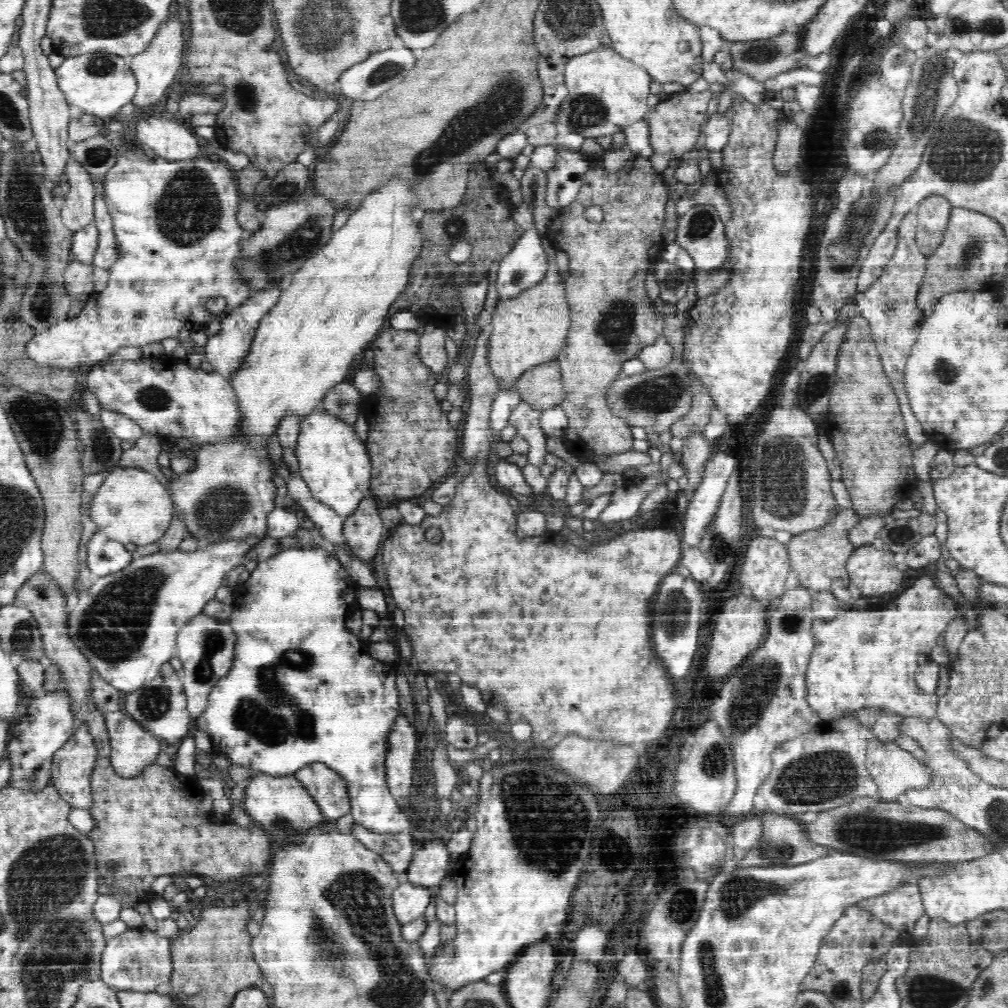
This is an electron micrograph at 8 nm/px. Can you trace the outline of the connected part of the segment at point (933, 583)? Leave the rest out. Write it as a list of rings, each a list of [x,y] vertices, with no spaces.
[[[930,574],[916,575],[910,582],[910,586],[904,589],[897,598],[894,598],[890,604],[882,606],[880,610],[878,608],[847,608],[848,612],[842,611],[836,618],[826,620],[815,624],[812,627],[812,632],[815,640],[815,649],[811,654],[809,662],[809,669],[806,675],[806,684],[808,689],[807,699],[811,707],[818,713],[820,720],[828,721],[832,719],[842,719],[848,713],[854,713],[857,710],[863,708],[876,708],[882,712],[897,714],[901,716],[928,716],[936,717],[936,706],[938,702],[937,695],[931,695],[923,693],[917,685],[917,682],[913,679],[915,672],[920,666],[929,661],[932,649],[938,644],[938,636],[942,634],[947,626],[948,622],[954,618],[958,605],[956,602],[948,596],[943,589],[938,585],[936,577],[930,576]]]

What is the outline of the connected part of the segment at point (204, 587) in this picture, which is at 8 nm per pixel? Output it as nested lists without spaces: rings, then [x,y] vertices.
[[[248,532],[244,536],[234,536],[201,543],[194,551],[180,548],[172,552],[154,552],[148,556],[138,556],[126,568],[101,576],[86,592],[73,600],[70,612],[70,631],[74,641],[90,661],[91,666],[112,686],[126,693],[148,684],[155,679],[160,666],[177,656],[176,634],[182,624],[192,616],[203,612],[203,608],[215,598],[215,592],[224,583],[226,574],[248,560],[250,551],[264,540],[266,532]]]

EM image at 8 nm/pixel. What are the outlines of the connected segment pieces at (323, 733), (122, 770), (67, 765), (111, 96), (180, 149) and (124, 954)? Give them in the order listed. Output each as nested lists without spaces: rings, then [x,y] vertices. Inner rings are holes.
[[[284,548],[284,550],[276,552],[274,556],[257,562],[257,567],[250,573],[248,580],[239,583],[232,590],[232,612],[227,622],[232,626],[232,632],[236,636],[234,662],[232,662],[228,672],[220,677],[220,680],[217,680],[206,696],[204,710],[198,716],[192,718],[191,730],[193,732],[197,730],[206,732],[212,740],[215,752],[226,755],[230,758],[232,764],[250,768],[254,774],[274,777],[295,776],[302,768],[308,767],[310,764],[320,762],[328,765],[338,773],[344,774],[344,777],[352,784],[351,796],[354,796],[354,799],[351,802],[351,814],[354,817],[355,825],[364,827],[364,830],[370,831],[374,835],[399,835],[409,833],[412,822],[404,812],[403,806],[390,794],[387,788],[384,762],[387,752],[386,734],[388,734],[388,728],[390,728],[394,716],[398,714],[398,710],[401,710],[401,708],[398,704],[398,691],[396,691],[396,681],[394,681],[392,670],[388,670],[388,672],[376,670],[374,676],[368,676],[370,670],[366,670],[364,666],[358,666],[358,660],[364,652],[364,644],[360,642],[358,636],[354,636],[346,628],[348,606],[350,604],[355,606],[357,589],[358,584],[350,578],[340,561],[324,550],[319,550],[319,548]],[[262,664],[268,664],[264,668],[266,668],[270,678],[262,678]]]
[[[125,711],[105,716],[111,736],[111,766],[122,777],[139,776],[148,766],[161,761],[164,742]]]
[[[82,720],[78,722],[73,735],[66,741],[64,747],[56,752],[51,767],[51,778],[56,782],[56,789],[59,790],[64,800],[72,804],[74,809],[90,811],[94,808],[92,774],[96,770],[98,758],[98,749],[96,749],[89,724]]]
[[[104,50],[64,57],[64,61],[54,70],[54,73],[65,102],[69,106],[78,106],[89,117],[98,121],[100,118],[118,114],[122,106],[133,102],[138,86],[136,76],[126,61],[127,58]]]
[[[151,116],[136,122],[135,133],[149,150],[166,160],[184,160],[198,154],[200,144],[192,127],[185,121]]]
[[[142,926],[129,928],[107,940],[101,960],[101,980],[116,991],[148,992],[160,983],[170,980],[173,971],[172,939],[164,938]]]

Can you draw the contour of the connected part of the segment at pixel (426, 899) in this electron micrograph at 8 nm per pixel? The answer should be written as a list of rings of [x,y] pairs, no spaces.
[[[401,879],[399,886],[394,890],[392,901],[395,915],[402,924],[414,920],[416,916],[425,914],[426,907],[432,902],[432,888],[422,884],[414,884],[409,880]]]

